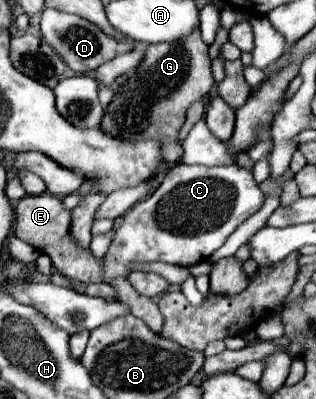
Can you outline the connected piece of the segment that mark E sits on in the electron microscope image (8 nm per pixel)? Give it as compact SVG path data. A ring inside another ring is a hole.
M40 194L40 196L24 196L18 202L16 208L16 236L28 244L32 244L34 248L38 248L40 252L46 252L52 262L54 268L70 278L70 280L78 280L78 282L104 282L104 278L100 276L100 260L102 258L94 258L92 252L84 252L84 248L80 248L72 236L70 236L70 210L64 208L62 200L50 194Z

